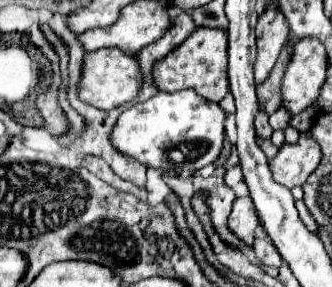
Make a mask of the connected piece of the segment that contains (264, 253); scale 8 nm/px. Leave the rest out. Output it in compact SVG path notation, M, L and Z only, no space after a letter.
M255 238L255 244L253 244L253 250L255 250L255 256L261 264L265 266L275 266L279 268L283 264L281 260L281 254L275 250L273 244L269 244L267 240L261 240L261 238Z

